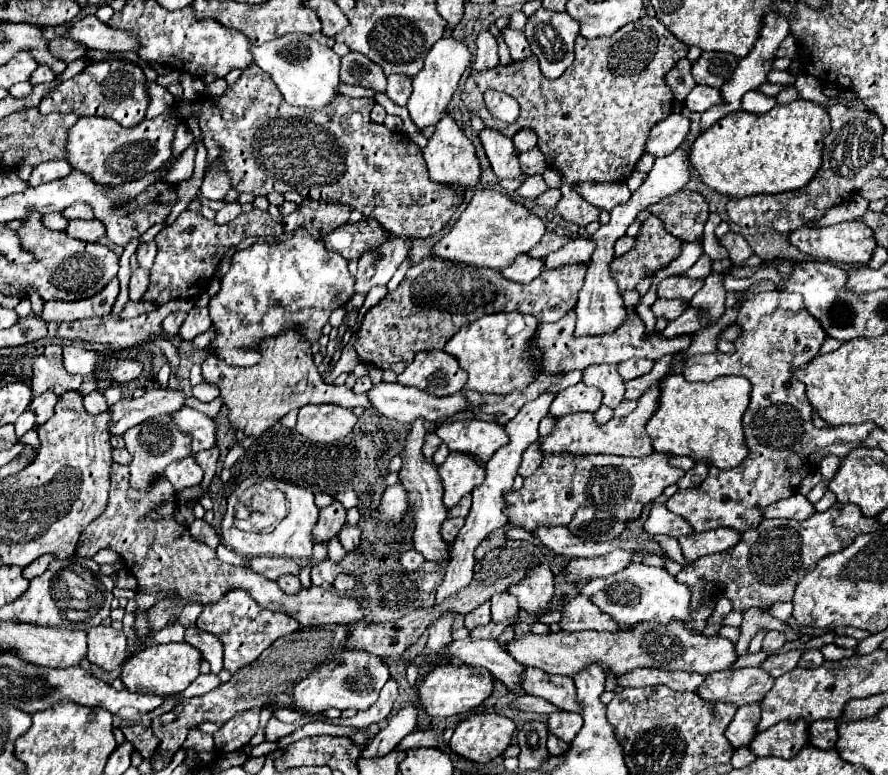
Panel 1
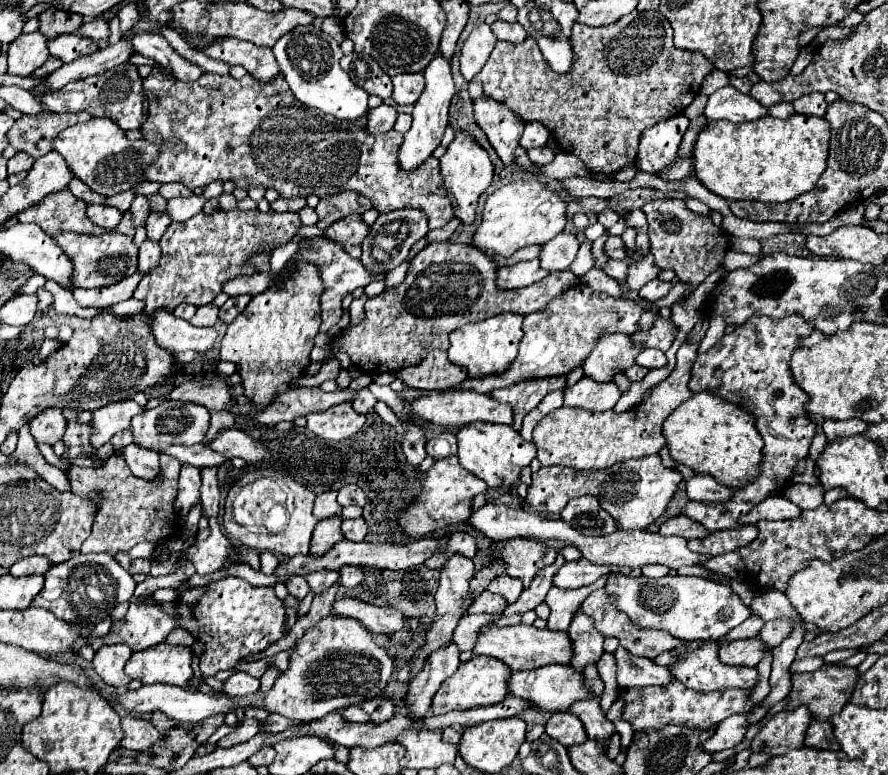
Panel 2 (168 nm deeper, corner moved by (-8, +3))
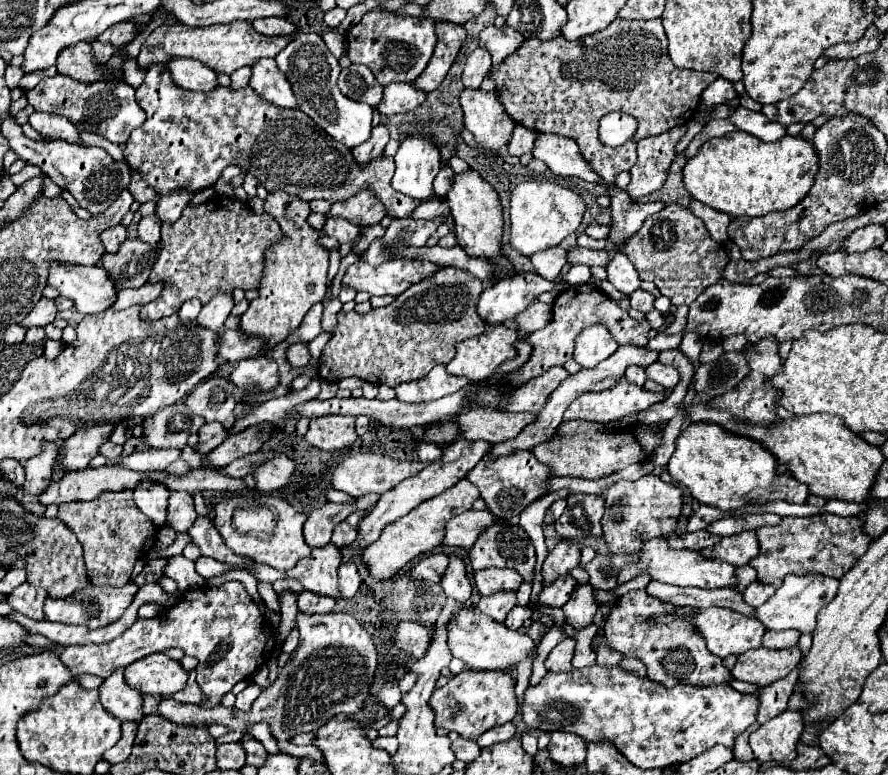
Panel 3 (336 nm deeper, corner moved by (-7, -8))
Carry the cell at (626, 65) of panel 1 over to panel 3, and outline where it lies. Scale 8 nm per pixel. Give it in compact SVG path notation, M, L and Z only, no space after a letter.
M617 18L615 22L611 22L611 26L607 26L607 30L601 30L599 34L591 34L587 38L579 38L579 40L565 40L563 36L551 40L551 42L539 42L537 38L527 38L521 48L517 52L513 52L511 56L507 56L499 66L493 66L489 70L489 78L495 82L495 92L503 104L503 108L507 110L507 114L521 126L525 128L531 128L535 132L545 132L545 134L557 134L557 136L567 136L567 138L573 138L583 154L583 158L591 164L591 168L601 176L601 180L607 184L607 186L613 186L615 182L615 176L619 172L625 172L625 170L631 170L635 160L637 160L637 142L631 140L623 146L617 146L617 148L611 148L611 146L605 146L599 142L599 134L597 134L597 128L599 128L599 120L601 116L609 114L609 112L625 112L625 114L631 114L633 118L637 118L639 122L639 138L647 138L647 136L655 136L655 134L663 134L675 126L683 126L687 124L689 118L695 116L697 108L699 108L699 100L701 100L701 92L717 78L717 74L713 72L695 72L695 70L681 70L677 68L671 58L669 58L669 52L667 52L667 34L663 30L663 24L661 20L623 20L623 18Z

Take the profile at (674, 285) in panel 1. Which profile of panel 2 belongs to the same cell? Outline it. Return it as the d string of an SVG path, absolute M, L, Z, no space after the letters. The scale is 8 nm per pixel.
M652 279L652 281L648 281L638 293L640 293L640 297L646 299L646 301L656 301L656 299L662 299L670 289L672 289L670 283L664 283L664 281L660 281L660 279Z

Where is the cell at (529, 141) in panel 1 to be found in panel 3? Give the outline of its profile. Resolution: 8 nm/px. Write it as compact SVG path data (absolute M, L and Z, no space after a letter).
M517 126L515 128L515 134L513 134L513 142L509 142L509 148L507 152L511 156L523 156L527 152L533 152L533 146L535 146L535 132L525 128L525 126Z

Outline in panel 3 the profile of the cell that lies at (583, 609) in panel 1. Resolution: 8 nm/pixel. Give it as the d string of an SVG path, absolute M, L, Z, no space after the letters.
M645 590L627 592L613 606L605 620L605 638L607 646L621 652L627 658L639 658L647 666L647 678L673 688L681 682L697 688L705 686L723 686L731 684L731 672L723 666L719 656L713 656L703 638L687 626L687 622L669 622L669 624L649 624L657 612L671 612L671 604L659 602L659 598L649 596Z

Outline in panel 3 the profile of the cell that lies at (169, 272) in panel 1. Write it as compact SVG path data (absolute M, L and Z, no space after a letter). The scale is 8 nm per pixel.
M213 196L207 204L203 204L199 208L185 208L179 222L161 226L161 246L159 246L157 260L151 268L147 284L161 284L163 290L161 290L159 298L155 298L153 302L149 302L141 308L139 316L143 320L151 322L151 320L175 314L181 308L181 304L189 298L199 298L201 304L207 304L219 292L231 294L235 288L241 288L245 292L257 290L263 270L265 270L265 252L273 244L281 242L283 238L285 238L285 234L281 232L275 218L271 218L269 214L261 214L261 216L253 214L247 208L247 204L241 202L239 198Z

